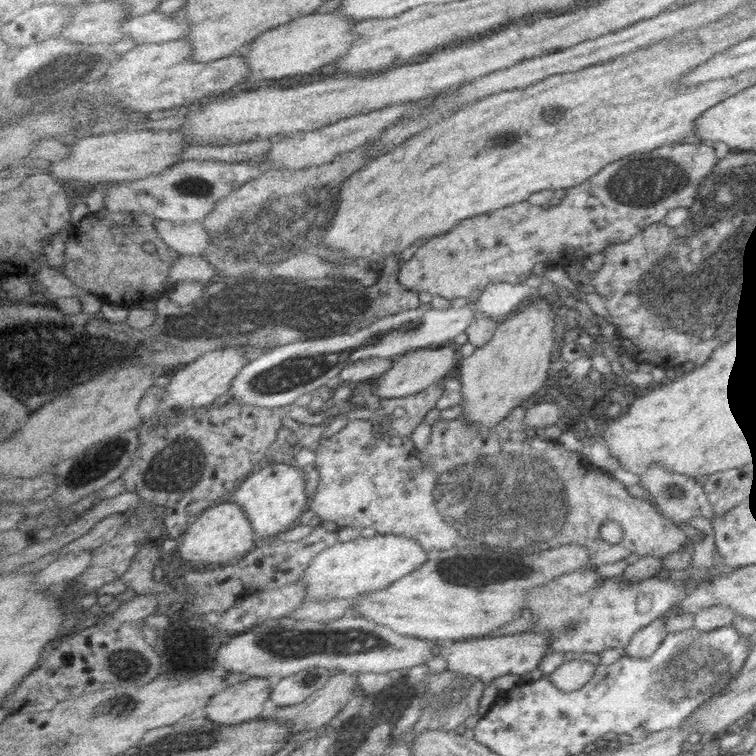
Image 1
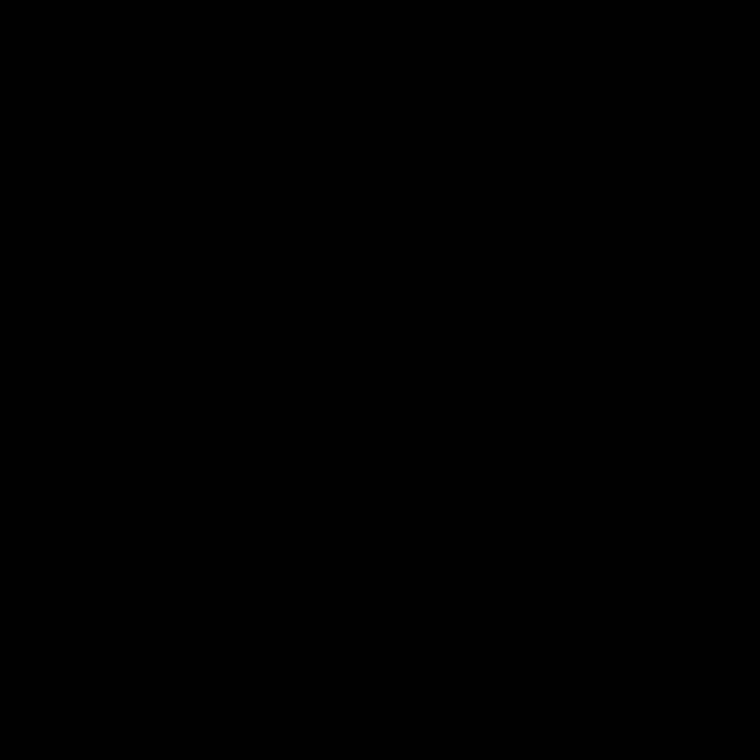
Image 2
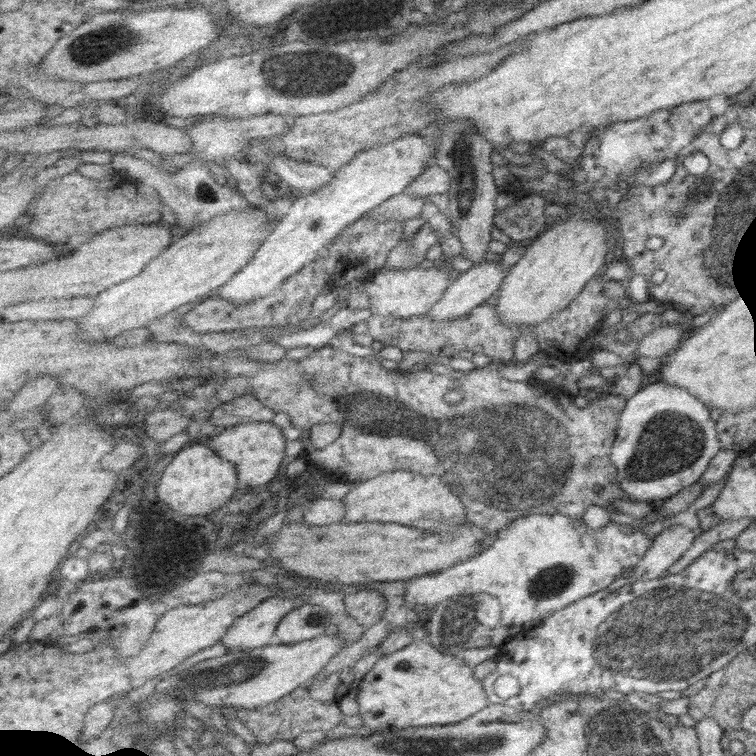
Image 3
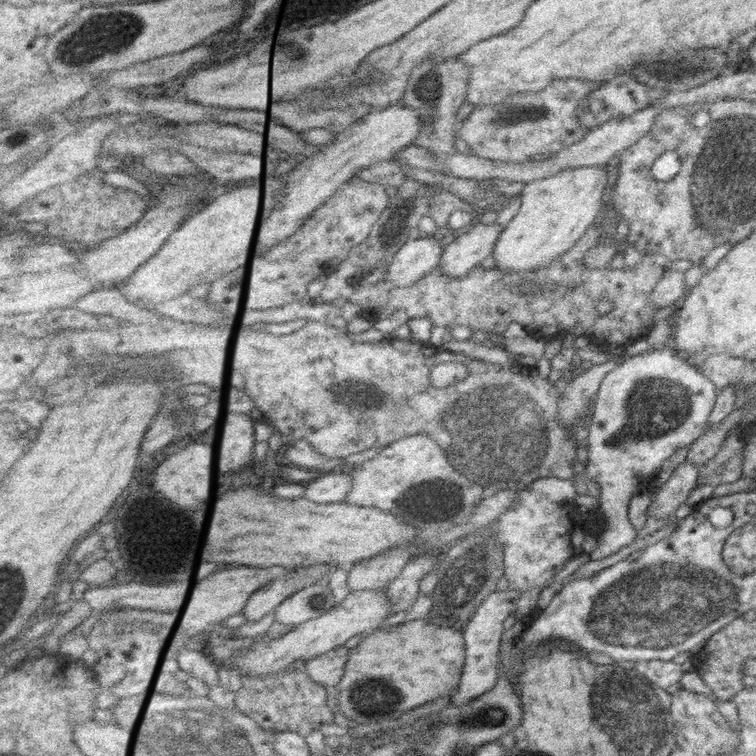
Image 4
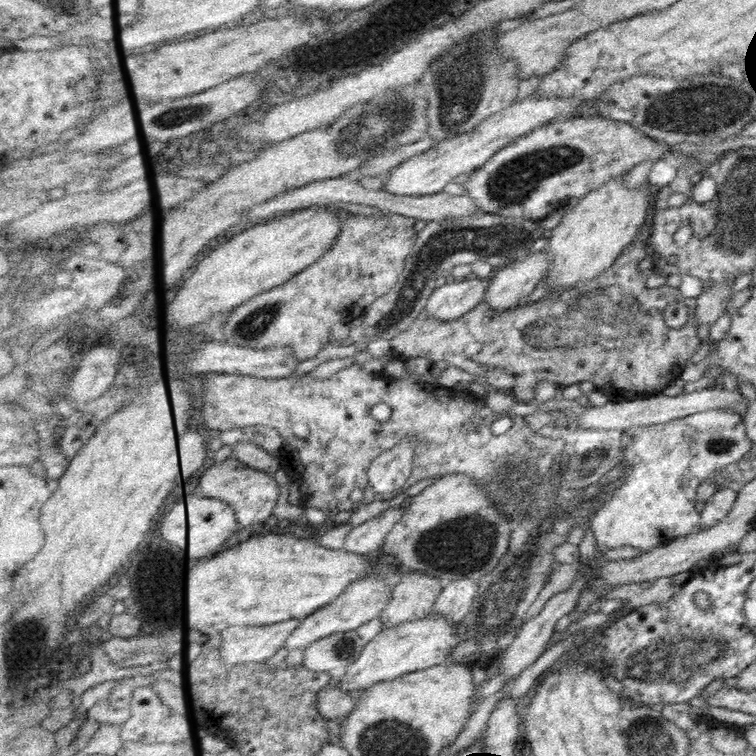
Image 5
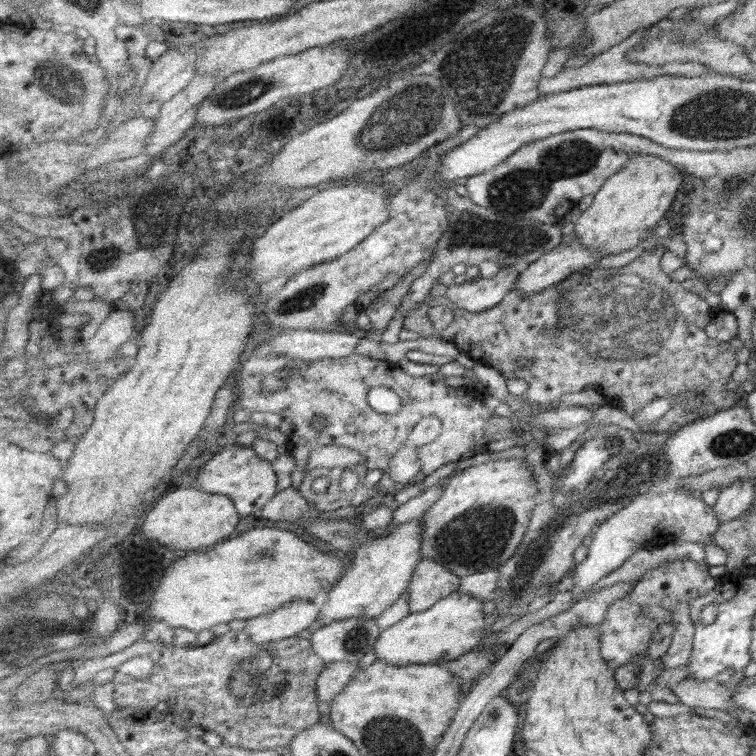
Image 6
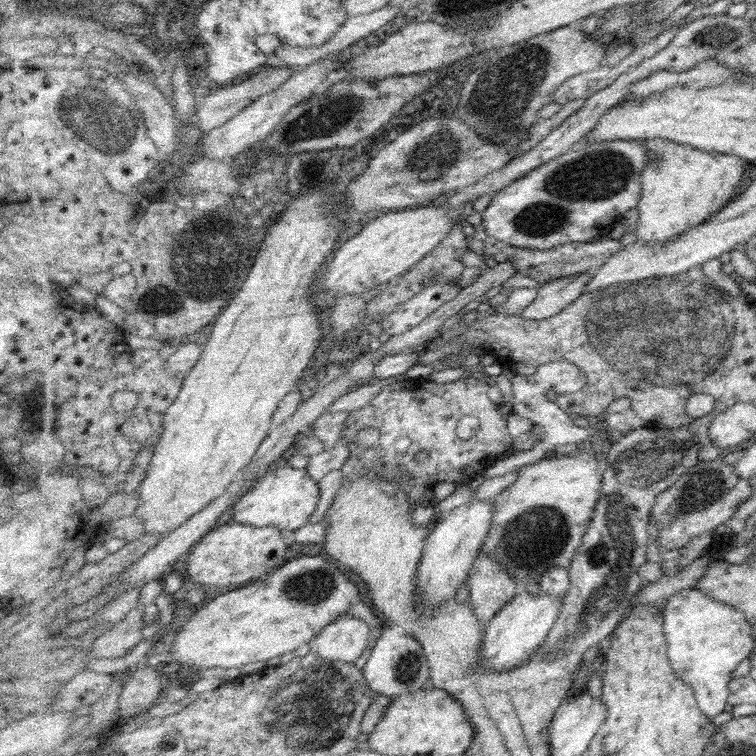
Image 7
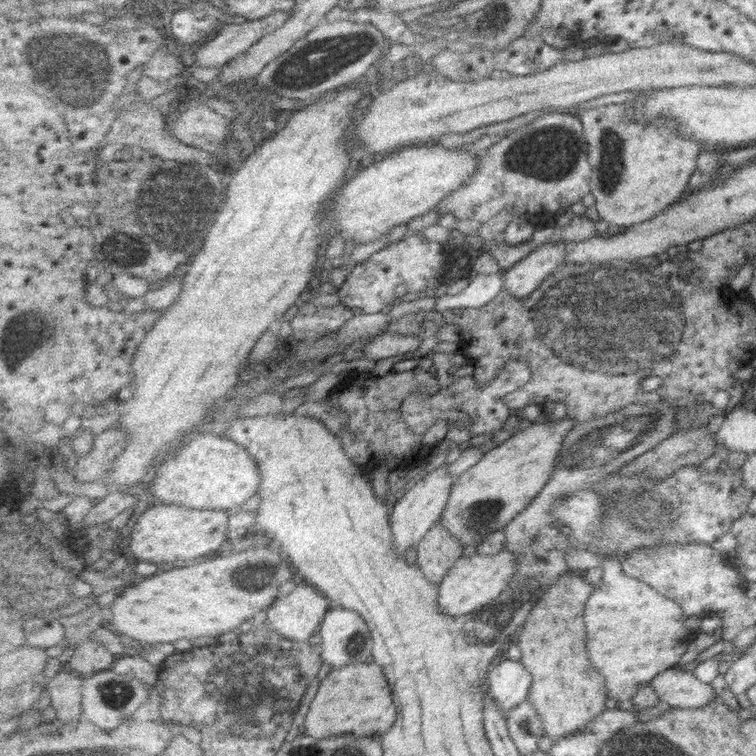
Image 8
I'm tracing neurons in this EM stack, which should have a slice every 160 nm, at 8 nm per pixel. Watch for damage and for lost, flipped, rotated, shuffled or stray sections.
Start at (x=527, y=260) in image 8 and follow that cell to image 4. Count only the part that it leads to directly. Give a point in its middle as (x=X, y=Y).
(x=419, y=258)

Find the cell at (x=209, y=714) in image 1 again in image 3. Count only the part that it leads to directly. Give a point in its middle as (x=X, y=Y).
(x=257, y=628)

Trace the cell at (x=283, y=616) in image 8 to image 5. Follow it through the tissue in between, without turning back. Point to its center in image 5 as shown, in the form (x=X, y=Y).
(x=241, y=645)

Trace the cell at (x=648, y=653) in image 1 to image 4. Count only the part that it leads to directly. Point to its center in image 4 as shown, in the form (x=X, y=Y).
(x=667, y=499)

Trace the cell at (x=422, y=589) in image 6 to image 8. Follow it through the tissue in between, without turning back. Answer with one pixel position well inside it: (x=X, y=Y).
(x=435, y=555)

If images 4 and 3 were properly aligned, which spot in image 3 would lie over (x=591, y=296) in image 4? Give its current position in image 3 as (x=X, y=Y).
(x=607, y=327)

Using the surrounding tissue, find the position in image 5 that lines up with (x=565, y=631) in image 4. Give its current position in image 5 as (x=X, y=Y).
(x=595, y=675)

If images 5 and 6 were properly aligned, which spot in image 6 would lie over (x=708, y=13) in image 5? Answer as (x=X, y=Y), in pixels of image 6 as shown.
(x=728, y=19)

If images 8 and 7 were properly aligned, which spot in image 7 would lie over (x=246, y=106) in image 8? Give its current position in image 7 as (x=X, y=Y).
(x=276, y=151)

